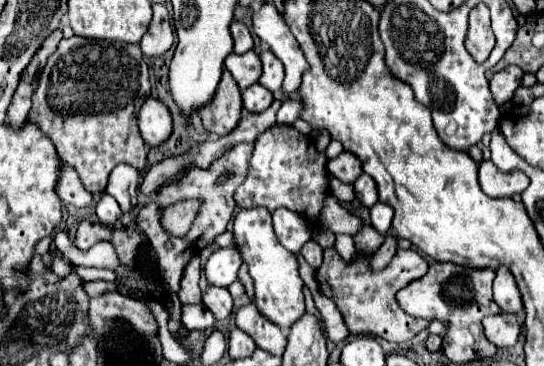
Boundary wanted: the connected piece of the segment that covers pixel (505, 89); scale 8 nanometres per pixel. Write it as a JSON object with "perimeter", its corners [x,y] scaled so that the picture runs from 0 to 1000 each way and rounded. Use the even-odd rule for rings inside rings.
{"perimeter":[[[941,178],[941,183],[919,194],[919,199],[912,199],[904,210],[901,249],[904,249],[915,292],[923,292],[930,276],[941,270],[945,249],[960,232],[960,205],[963,205],[963,194],[956,183],[949,183],[949,178]]]}

